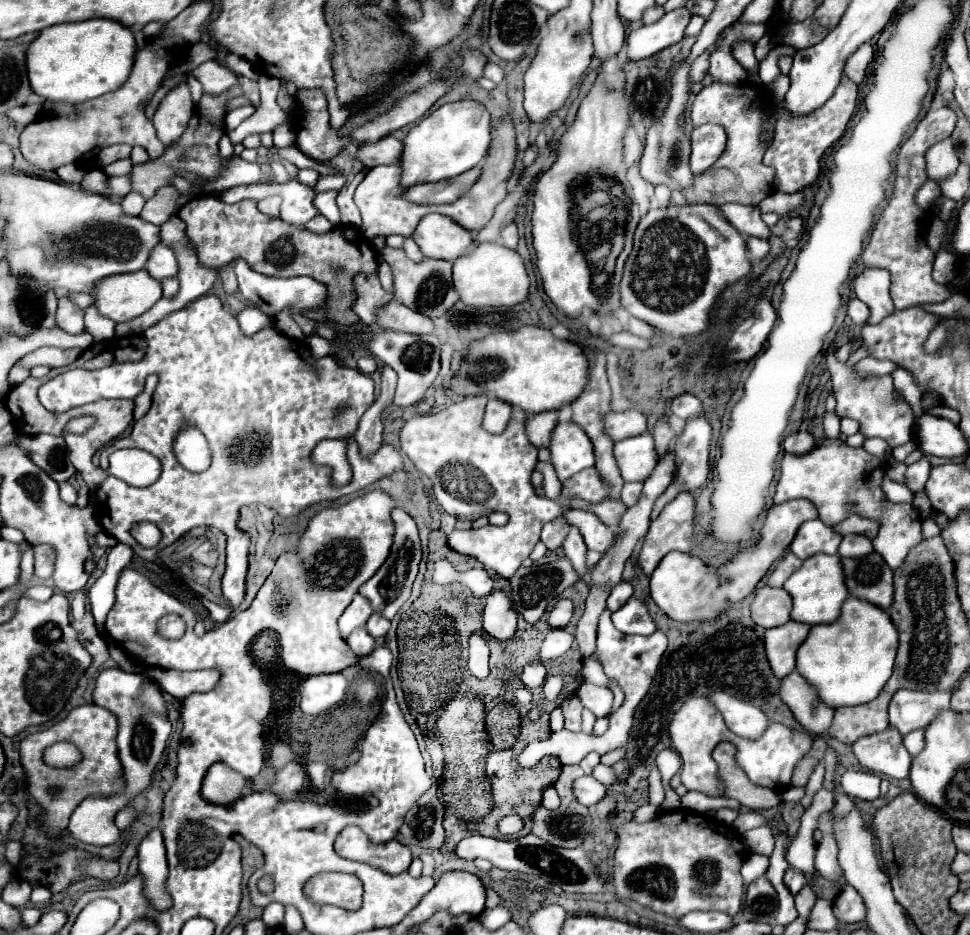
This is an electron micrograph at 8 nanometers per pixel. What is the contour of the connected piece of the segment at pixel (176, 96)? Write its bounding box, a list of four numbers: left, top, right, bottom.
[154,84,194,146]

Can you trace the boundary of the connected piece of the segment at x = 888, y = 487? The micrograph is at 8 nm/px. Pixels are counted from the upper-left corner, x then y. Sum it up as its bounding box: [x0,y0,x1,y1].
[884,478,914,502]

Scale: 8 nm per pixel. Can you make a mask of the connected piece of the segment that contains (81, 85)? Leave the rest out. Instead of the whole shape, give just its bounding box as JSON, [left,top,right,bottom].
[28,18,136,104]

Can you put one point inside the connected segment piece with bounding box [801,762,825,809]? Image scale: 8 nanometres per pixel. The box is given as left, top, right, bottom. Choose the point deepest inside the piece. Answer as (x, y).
(815, 782)

